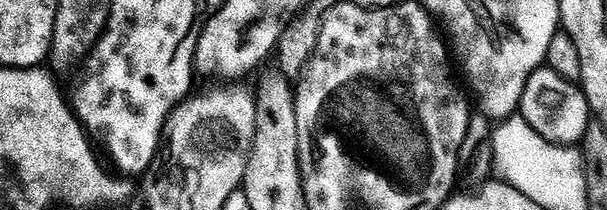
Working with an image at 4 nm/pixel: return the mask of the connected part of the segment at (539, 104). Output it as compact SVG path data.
M546 65L535 68L525 82L520 115L539 136L554 147L569 148L581 141L588 129L591 116L585 95L571 81L562 79Z

